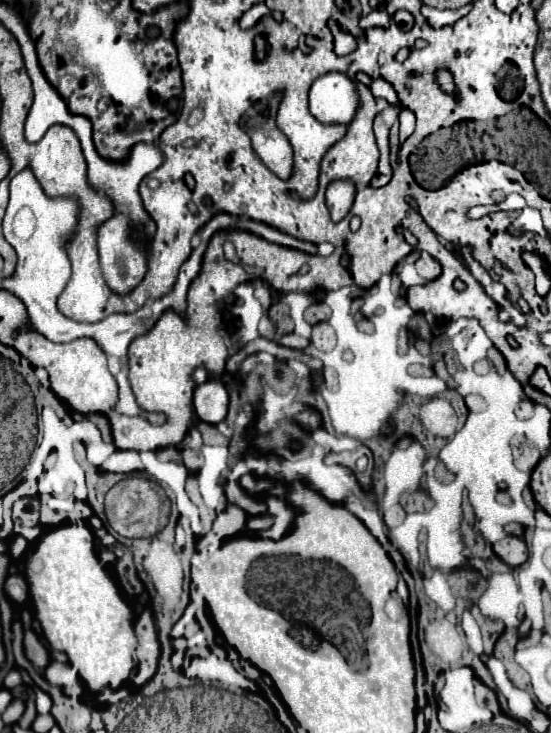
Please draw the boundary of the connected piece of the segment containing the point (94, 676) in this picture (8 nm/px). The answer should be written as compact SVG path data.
M73 523L43 535L27 559L25 575L45 639L53 649L67 653L85 685L99 693L107 685L117 689L127 681L137 647L133 611L121 597L115 579L99 563L93 531Z

